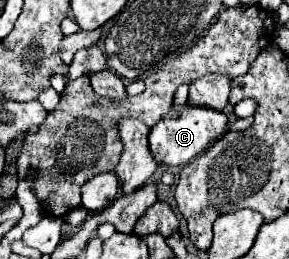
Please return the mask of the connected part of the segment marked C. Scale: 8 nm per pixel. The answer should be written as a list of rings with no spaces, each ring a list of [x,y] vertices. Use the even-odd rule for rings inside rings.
[[[185,107],[179,117],[173,115],[173,111],[171,111],[157,125],[151,127],[149,149],[159,163],[183,167],[183,165],[191,163],[195,157],[199,157],[199,153],[205,153],[219,137],[223,137],[223,133],[227,133],[227,127],[229,127],[229,121],[227,121],[225,113],[221,113],[221,111]]]

